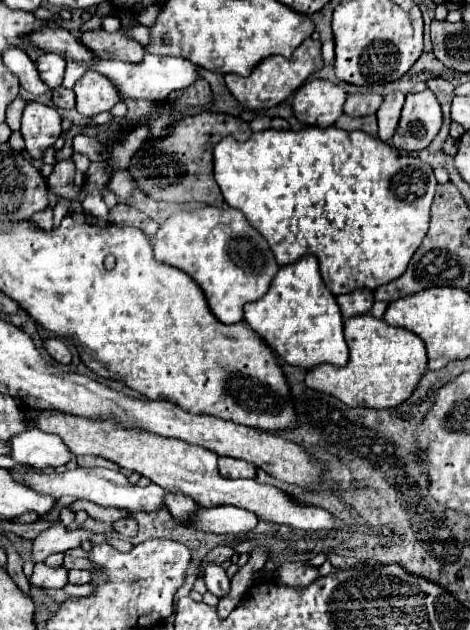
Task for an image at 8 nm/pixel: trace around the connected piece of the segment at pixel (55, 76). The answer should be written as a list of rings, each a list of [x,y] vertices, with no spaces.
[[[44,54],[36,60],[36,68],[40,78],[50,86],[58,88],[64,80],[64,70],[66,70],[66,60],[58,54]]]

